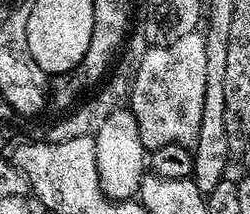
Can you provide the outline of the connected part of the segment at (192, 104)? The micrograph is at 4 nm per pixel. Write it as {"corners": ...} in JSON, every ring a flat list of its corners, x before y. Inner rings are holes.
{"corners":[[200,31,183,34,179,42,162,48,150,47,127,97,128,111,139,126,139,138,146,150,168,144,193,146,200,136,206,93,207,57,205,37]]}

